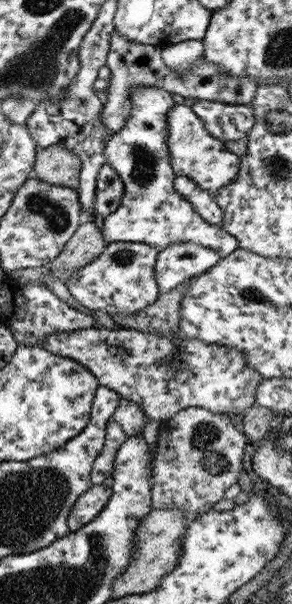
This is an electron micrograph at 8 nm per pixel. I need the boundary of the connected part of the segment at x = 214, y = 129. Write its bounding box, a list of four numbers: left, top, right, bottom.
[192,100,255,144]

